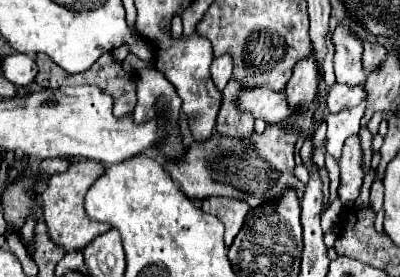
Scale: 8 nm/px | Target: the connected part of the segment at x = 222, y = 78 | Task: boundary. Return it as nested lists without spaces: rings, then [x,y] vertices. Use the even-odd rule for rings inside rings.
[[[229,54],[213,60],[213,64],[211,64],[211,76],[213,76],[213,82],[215,82],[215,86],[217,86],[219,92],[223,92],[225,84],[231,80],[231,70],[233,70],[233,60],[229,58]]]

